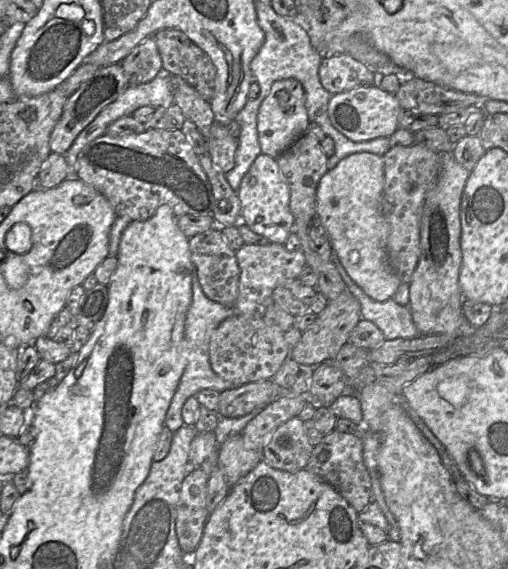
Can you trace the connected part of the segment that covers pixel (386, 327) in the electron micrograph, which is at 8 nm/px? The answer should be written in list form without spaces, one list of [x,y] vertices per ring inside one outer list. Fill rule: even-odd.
[[[334,249],[330,261],[336,266],[347,288],[359,301],[361,318],[374,323],[383,332],[386,340],[413,339],[421,335],[408,306],[402,306],[392,298],[378,302],[367,296],[348,276]]]

